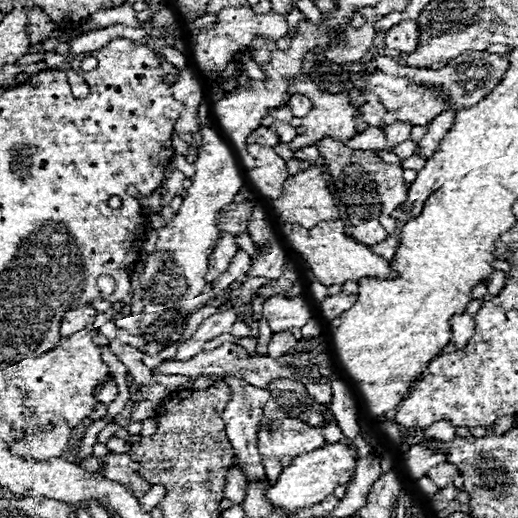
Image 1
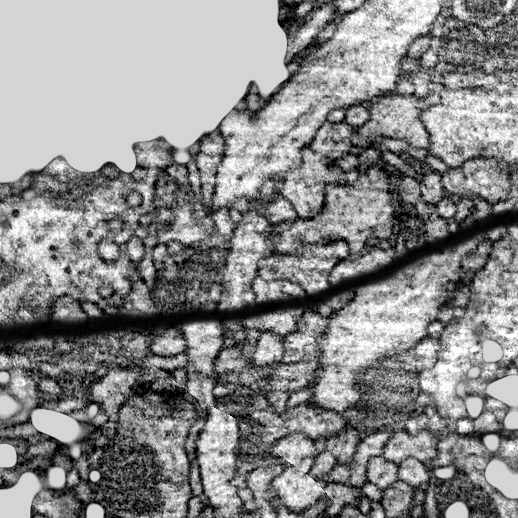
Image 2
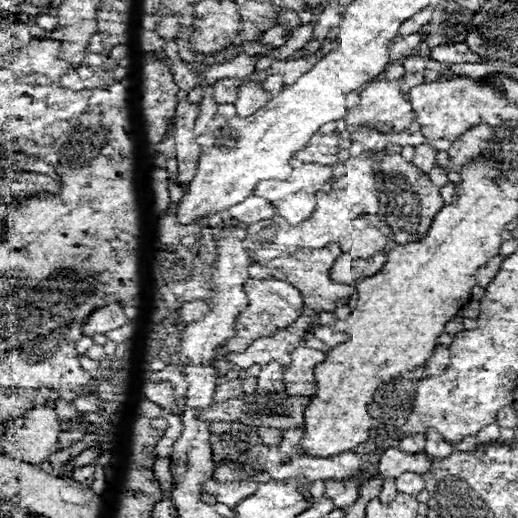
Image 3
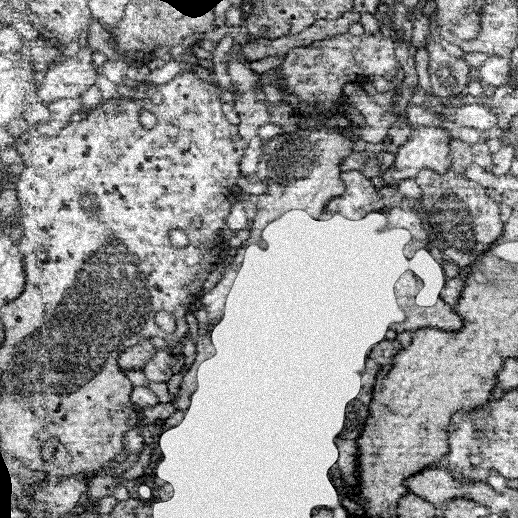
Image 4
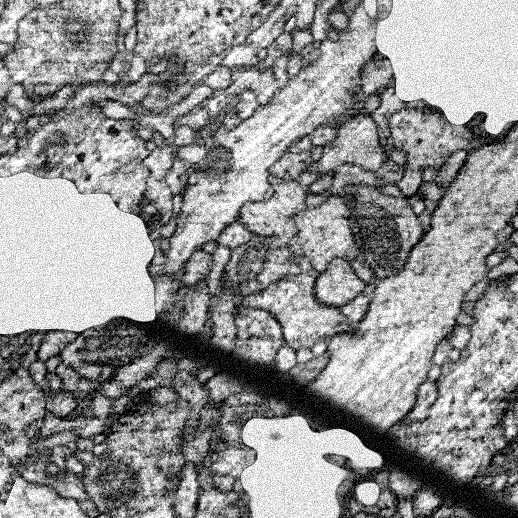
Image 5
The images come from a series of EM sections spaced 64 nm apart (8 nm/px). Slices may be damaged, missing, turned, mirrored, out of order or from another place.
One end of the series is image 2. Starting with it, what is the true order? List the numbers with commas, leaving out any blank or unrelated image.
2, 3, 5, 1, 4

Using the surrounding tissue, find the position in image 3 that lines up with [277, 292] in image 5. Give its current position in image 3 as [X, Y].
[295, 264]

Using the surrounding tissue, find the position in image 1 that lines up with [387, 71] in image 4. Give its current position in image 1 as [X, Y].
[282, 42]

